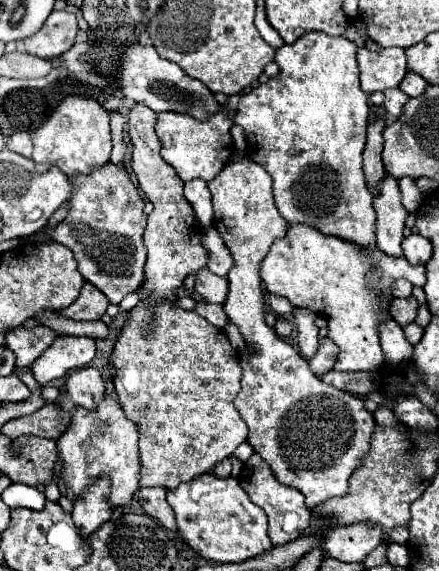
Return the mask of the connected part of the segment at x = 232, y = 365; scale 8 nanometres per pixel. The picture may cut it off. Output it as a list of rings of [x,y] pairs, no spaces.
[[[136,104],[136,108],[128,114],[128,136],[132,140],[132,170],[138,178],[140,188],[154,204],[152,214],[148,216],[148,226],[144,232],[144,244],[148,250],[146,262],[146,280],[138,294],[152,296],[154,302],[146,304],[144,300],[130,310],[130,316],[118,336],[110,362],[116,366],[116,376],[112,378],[118,400],[126,412],[126,416],[138,426],[140,432],[140,464],[142,464],[142,486],[166,486],[172,490],[180,482],[188,482],[194,476],[206,474],[214,470],[214,466],[226,460],[242,442],[246,442],[248,426],[240,418],[234,408],[234,396],[240,392],[240,376],[242,368],[238,362],[236,350],[230,346],[222,328],[210,326],[196,312],[184,312],[174,308],[174,290],[182,284],[188,274],[196,274],[208,262],[208,252],[204,250],[200,236],[202,226],[198,224],[194,210],[182,196],[184,182],[178,178],[174,168],[162,160],[160,156],[160,140],[154,132],[156,112],[146,108],[144,104]]]

